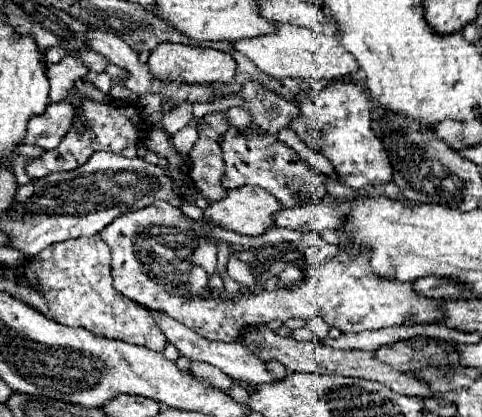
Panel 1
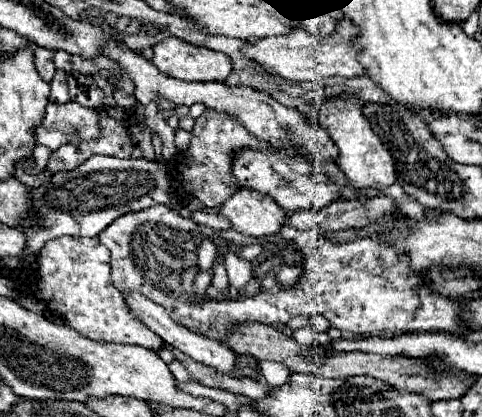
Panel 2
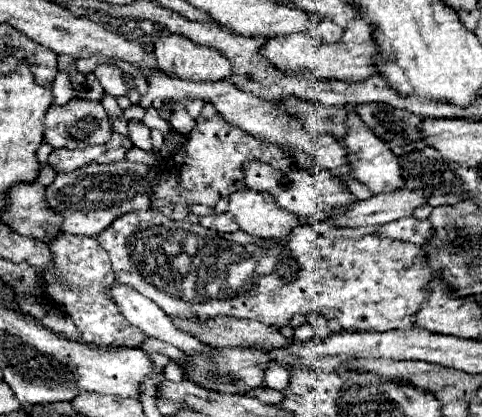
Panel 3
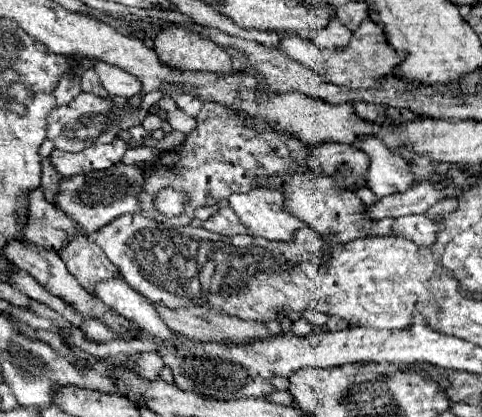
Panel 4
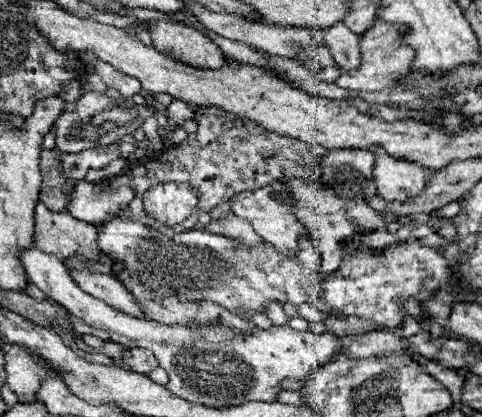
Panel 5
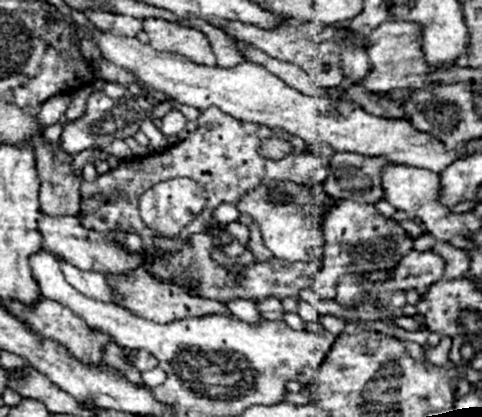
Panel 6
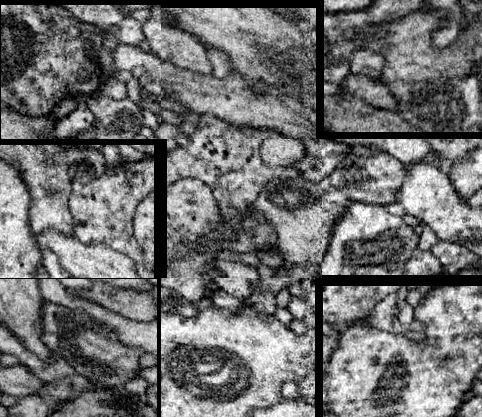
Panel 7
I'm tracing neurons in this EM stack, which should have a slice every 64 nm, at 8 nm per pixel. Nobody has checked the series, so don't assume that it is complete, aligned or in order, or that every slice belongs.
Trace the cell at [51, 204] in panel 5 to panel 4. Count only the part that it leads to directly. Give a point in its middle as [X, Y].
[50, 184]

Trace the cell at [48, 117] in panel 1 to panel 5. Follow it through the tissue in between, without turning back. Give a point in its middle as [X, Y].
[98, 121]

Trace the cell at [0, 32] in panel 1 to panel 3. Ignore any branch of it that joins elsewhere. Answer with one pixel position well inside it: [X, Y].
[0, 125]

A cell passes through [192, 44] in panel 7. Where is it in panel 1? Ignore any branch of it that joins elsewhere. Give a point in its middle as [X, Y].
[169, 62]

